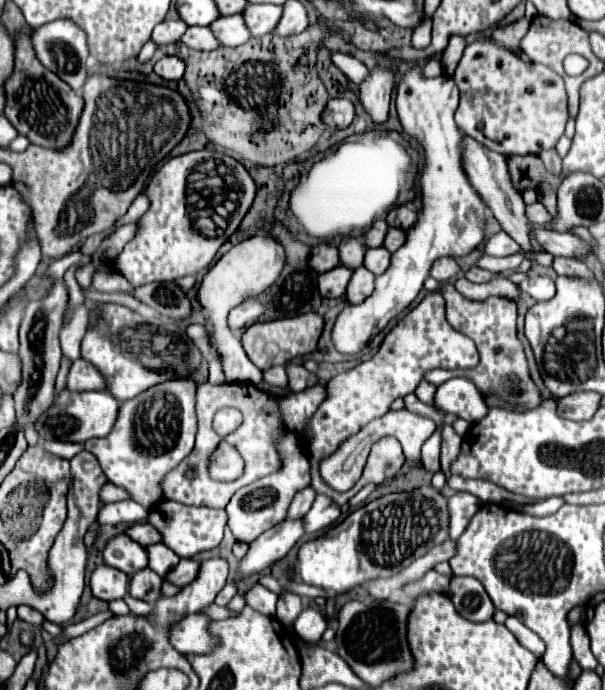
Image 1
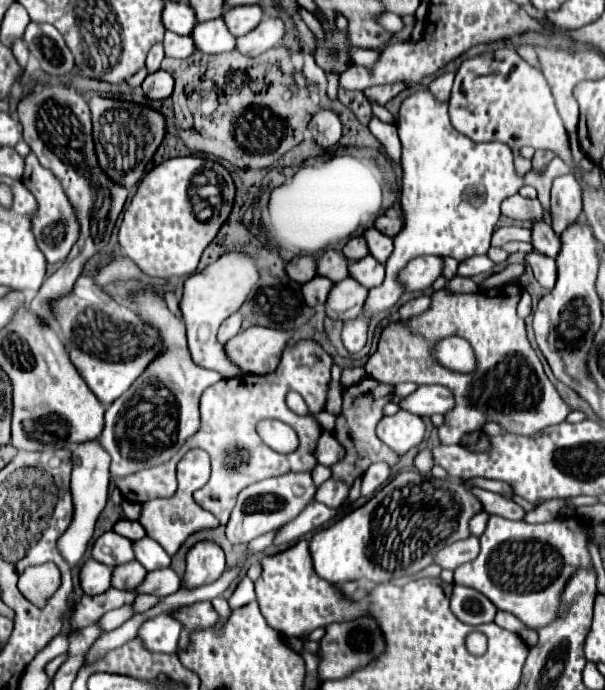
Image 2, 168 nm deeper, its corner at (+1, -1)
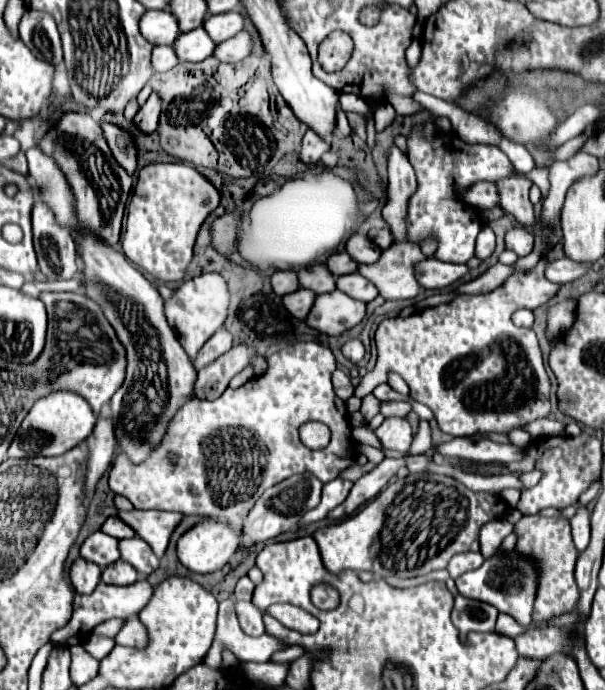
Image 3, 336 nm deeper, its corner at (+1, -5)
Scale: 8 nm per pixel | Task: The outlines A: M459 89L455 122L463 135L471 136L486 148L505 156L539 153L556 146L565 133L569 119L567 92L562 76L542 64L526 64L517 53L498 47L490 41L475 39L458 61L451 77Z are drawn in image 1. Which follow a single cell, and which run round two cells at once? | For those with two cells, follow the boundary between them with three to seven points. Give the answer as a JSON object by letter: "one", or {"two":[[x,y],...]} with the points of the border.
{"A":"one"}

